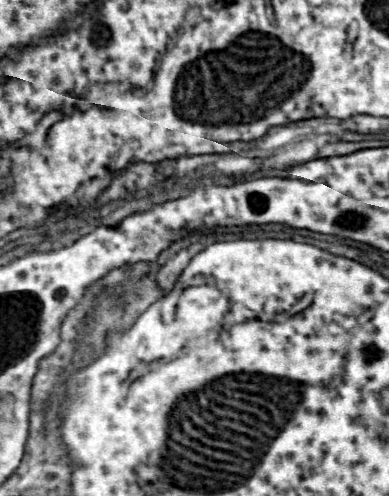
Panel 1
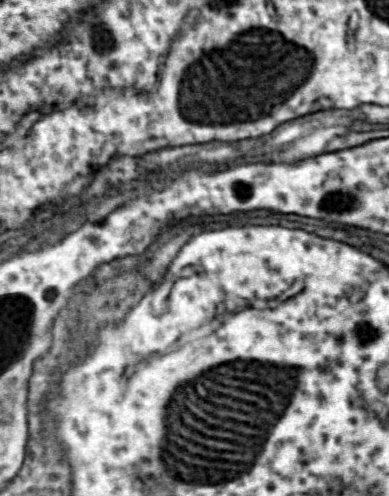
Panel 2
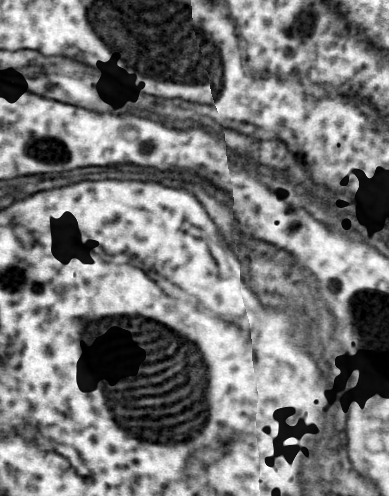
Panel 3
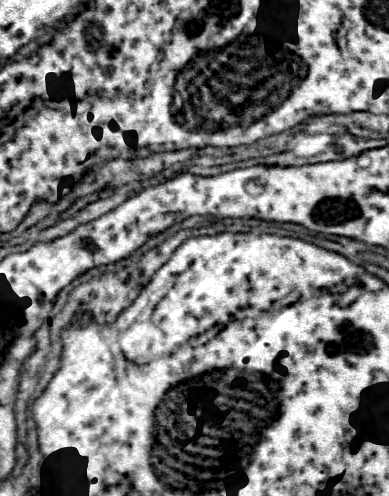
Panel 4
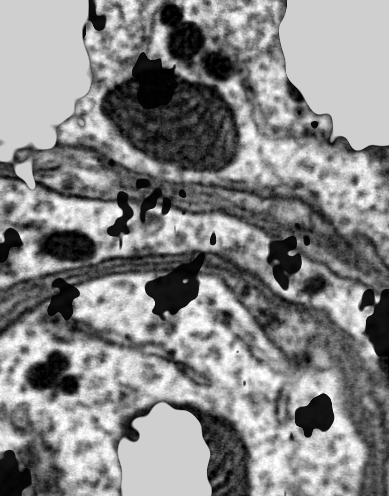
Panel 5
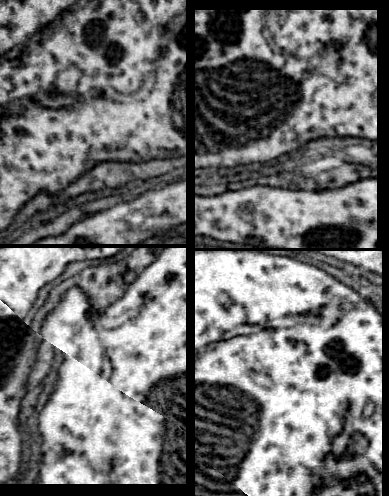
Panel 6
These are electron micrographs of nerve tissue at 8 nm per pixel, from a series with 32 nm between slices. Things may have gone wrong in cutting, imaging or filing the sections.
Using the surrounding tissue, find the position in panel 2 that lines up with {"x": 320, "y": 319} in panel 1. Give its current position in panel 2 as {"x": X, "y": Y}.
{"x": 312, "y": 303}

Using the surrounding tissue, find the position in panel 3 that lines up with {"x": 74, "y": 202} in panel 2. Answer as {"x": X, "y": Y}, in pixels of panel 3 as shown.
{"x": 317, "y": 192}

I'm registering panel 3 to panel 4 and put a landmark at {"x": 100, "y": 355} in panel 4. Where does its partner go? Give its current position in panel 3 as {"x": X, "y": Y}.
{"x": 271, "y": 335}

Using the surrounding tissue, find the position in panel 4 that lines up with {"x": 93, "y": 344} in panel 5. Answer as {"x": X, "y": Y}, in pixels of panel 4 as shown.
{"x": 309, "y": 309}

